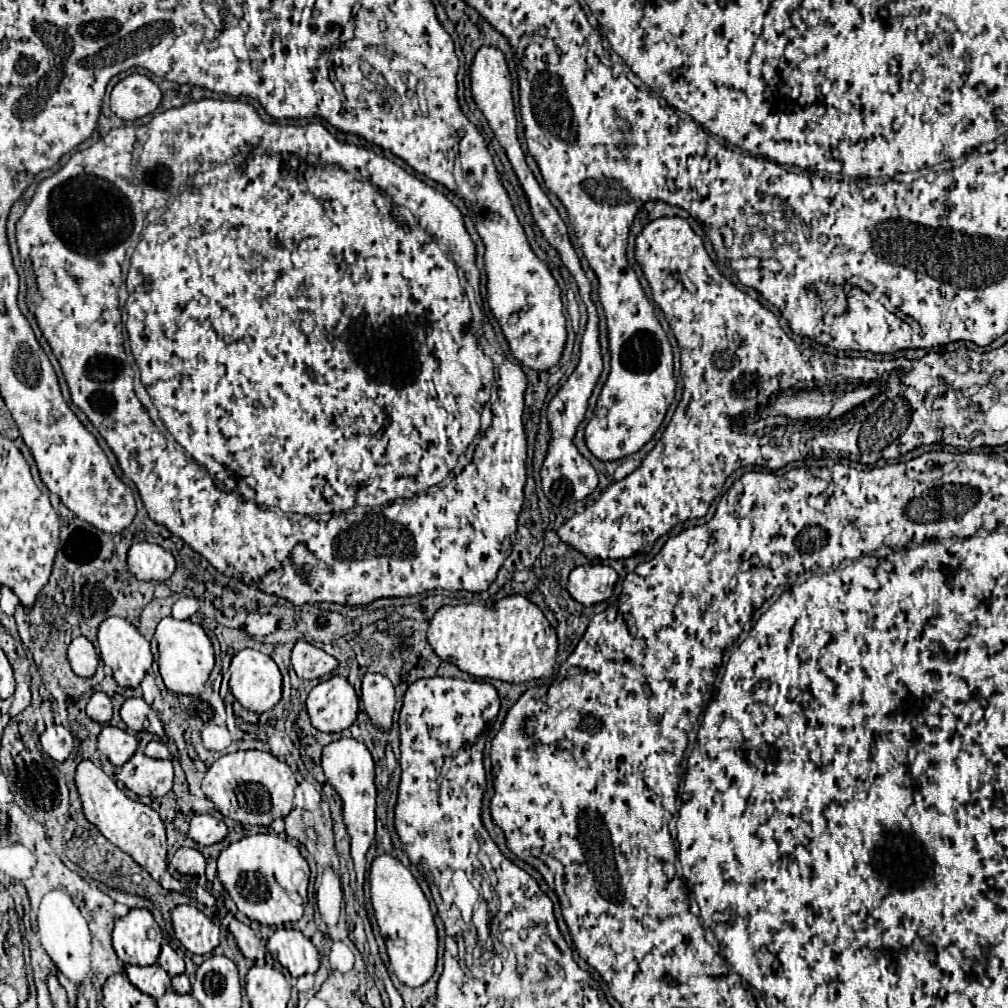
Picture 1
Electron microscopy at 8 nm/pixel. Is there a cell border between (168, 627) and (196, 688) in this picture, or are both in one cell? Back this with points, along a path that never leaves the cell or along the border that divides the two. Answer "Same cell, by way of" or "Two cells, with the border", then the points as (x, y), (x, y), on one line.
Same cell, by way of (188, 658)

